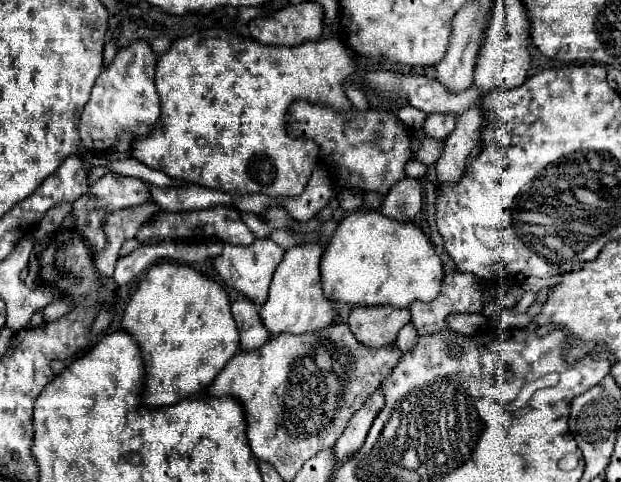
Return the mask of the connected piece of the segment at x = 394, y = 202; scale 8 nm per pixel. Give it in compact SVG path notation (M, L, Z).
M405 177L389 189L381 203L381 213L385 213L385 217L391 219L417 221L421 211L421 199L423 199L421 183L417 179Z

